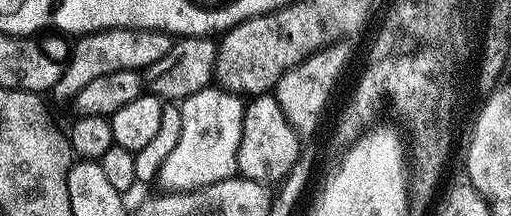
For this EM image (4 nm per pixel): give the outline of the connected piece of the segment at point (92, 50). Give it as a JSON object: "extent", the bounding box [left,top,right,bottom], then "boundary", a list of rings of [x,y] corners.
{"extent":[53,30,173,99],"boundary":[[[98,30],[95,34],[84,34],[78,39],[79,42],[71,50],[71,55],[65,58],[65,65],[61,72],[61,80],[57,80],[53,94],[54,97],[74,99],[85,84],[97,80],[97,76],[109,76],[109,72],[121,72],[122,70],[144,71],[147,67],[161,60],[165,52],[173,44],[170,34],[160,30]]]}

